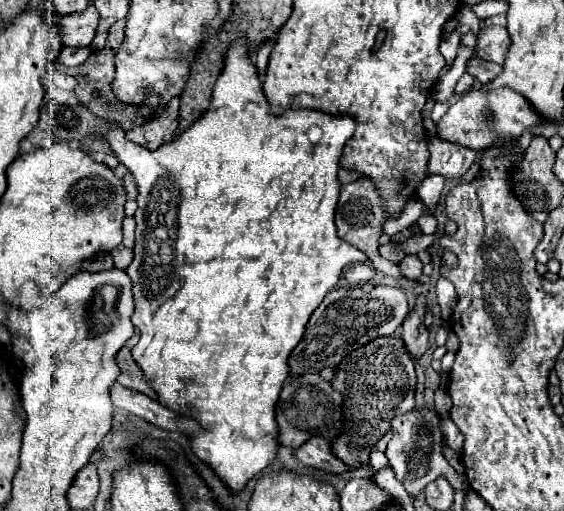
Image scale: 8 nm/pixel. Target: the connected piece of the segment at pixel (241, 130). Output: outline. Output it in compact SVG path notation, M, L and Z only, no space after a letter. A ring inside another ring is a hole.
M237 40L231 46L231 52L227 54L227 64L219 76L219 82L215 84L211 106L191 128L171 138L171 142L163 144L159 150L153 152L147 148L139 148L137 144L131 144L119 126L109 126L109 132L105 134L119 162L125 164L127 170L133 174L139 192L135 198L137 200L137 212L135 212L137 228L135 228L135 248L133 248L135 256L125 270L133 282L135 312L131 316L131 322L141 334L139 344L131 350L133 360L139 364L143 376L151 382L153 390L157 392L159 404L179 412L181 416L189 416L199 422L201 432L191 436L193 454L209 468L213 468L217 478L221 478L221 482L231 492L241 492L255 474L259 474L273 462L277 454L279 426L275 420L275 404L279 400L283 382L289 376L287 360L291 356L291 350L301 342L301 336L305 332L305 326L313 310L321 304L325 294L337 284L341 270L347 264L367 260L367 254L363 254L359 248L341 242L337 238L335 222L333 222L337 194L341 188L337 180L339 158L345 142L353 136L353 130L355 130L355 122L349 116L331 116L315 110L289 110L281 116L273 116L263 96L257 68L251 60L247 60L247 40Z

